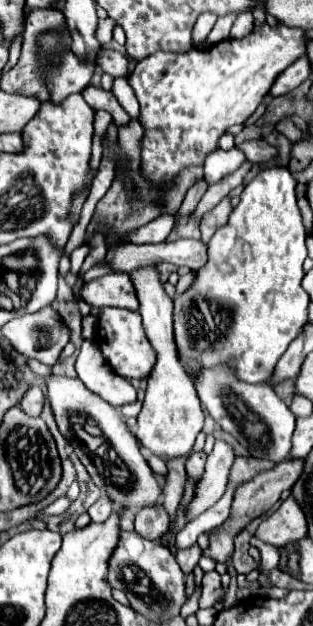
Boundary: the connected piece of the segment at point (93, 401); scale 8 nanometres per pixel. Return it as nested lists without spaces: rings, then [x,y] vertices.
[[[49,376],[49,378],[45,378],[45,382],[47,382],[47,388],[49,388],[49,402],[51,402],[51,408],[53,408],[53,412],[55,412],[55,420],[57,420],[57,426],[59,426],[59,430],[61,430],[61,434],[67,438],[67,440],[73,440],[73,444],[75,444],[75,450],[79,452],[79,458],[81,458],[81,462],[89,468],[89,472],[93,474],[93,462],[87,458],[87,454],[83,452],[83,444],[75,438],[75,434],[73,434],[73,428],[71,428],[71,414],[73,412],[81,412],[81,414],[85,414],[85,416],[89,416],[89,418],[93,419],[97,422],[97,426],[100,428],[102,435],[105,440],[107,440],[107,444],[117,452],[117,456],[121,458],[121,462],[125,464],[125,468],[127,468],[127,472],[129,472],[129,480],[127,480],[127,484],[121,484],[121,482],[117,482],[117,480],[113,480],[113,476],[105,476],[105,482],[95,482],[97,486],[101,486],[111,498],[113,498],[113,502],[115,502],[115,508],[143,508],[143,506],[149,506],[149,504],[157,504],[159,502],[159,496],[161,496],[161,486],[159,486],[159,482],[157,482],[157,478],[153,476],[153,472],[151,472],[151,468],[147,466],[147,462],[145,462],[145,458],[143,458],[143,454],[141,454],[141,450],[139,450],[139,446],[137,446],[137,440],[135,440],[135,436],[129,432],[129,428],[127,428],[127,424],[123,422],[123,418],[121,418],[121,414],[111,406],[111,404],[107,404],[105,400],[101,400],[99,396],[95,396],[91,390],[87,390],[85,388],[85,384],[79,380],[79,378],[61,378],[61,376]]]

